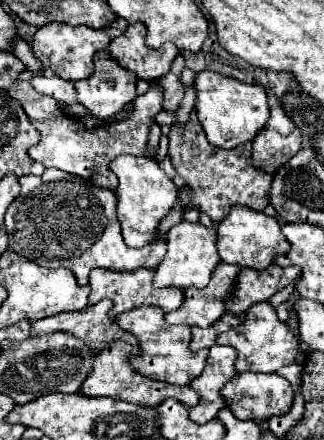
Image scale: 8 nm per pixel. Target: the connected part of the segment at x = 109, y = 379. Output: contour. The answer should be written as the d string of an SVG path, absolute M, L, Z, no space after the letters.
M112 343L104 349L100 349L96 353L96 363L92 363L92 373L86 377L84 385L80 387L80 393L84 397L110 397L110 399L118 399L118 401L130 401L130 403L136 403L136 405L144 405L144 407L156 407L160 405L164 399L176 399L188 407L196 405L198 401L198 393L194 393L194 389L188 389L186 385L184 387L178 387L178 385L164 385L160 381L152 381L148 377L142 377L140 373L136 373L132 367L130 367L130 355L134 355L138 349L134 345L128 345L128 343Z

